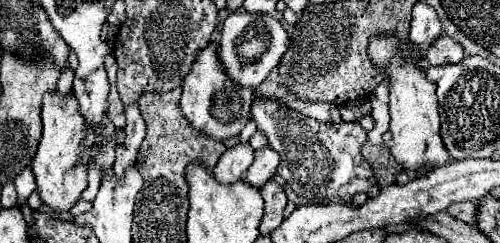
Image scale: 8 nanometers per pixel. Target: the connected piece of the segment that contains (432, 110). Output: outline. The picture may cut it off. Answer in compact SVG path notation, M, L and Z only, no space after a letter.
M373 35L369 39L369 57L375 69L381 69L389 79L389 113L391 113L391 135L393 145L391 155L401 161L407 173L415 173L419 167L433 167L449 163L451 155L447 153L439 137L439 111L437 111L437 85L427 81L425 71L419 67L421 49L415 43L403 43L401 39L389 35Z

